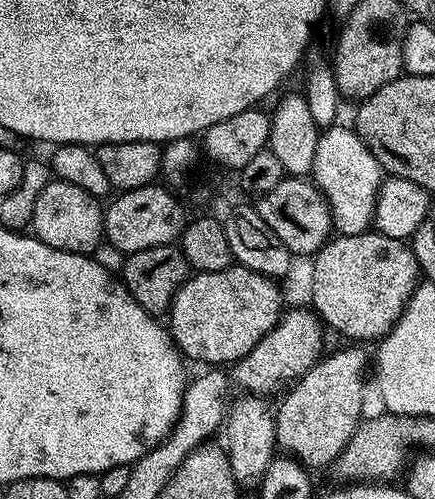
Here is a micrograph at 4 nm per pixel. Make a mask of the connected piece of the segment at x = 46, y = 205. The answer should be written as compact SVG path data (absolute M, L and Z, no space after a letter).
M51 180L44 192L36 196L32 234L52 248L73 254L93 255L94 249L104 240L103 203L84 192L84 188L76 188L76 184Z

